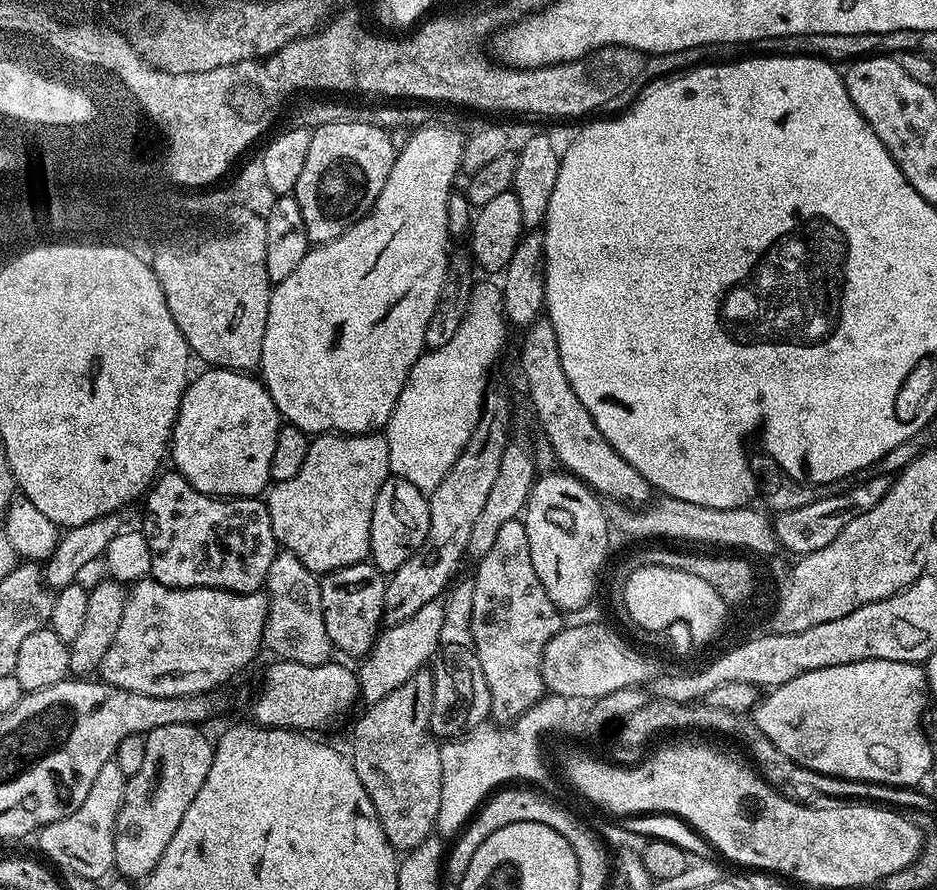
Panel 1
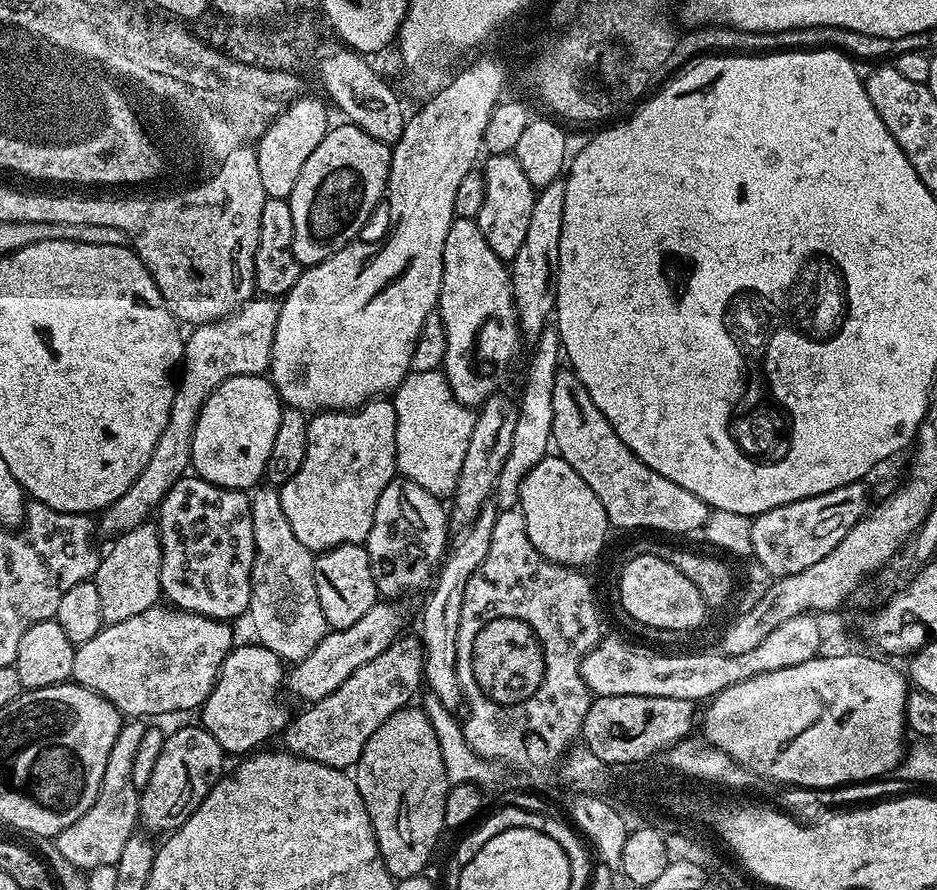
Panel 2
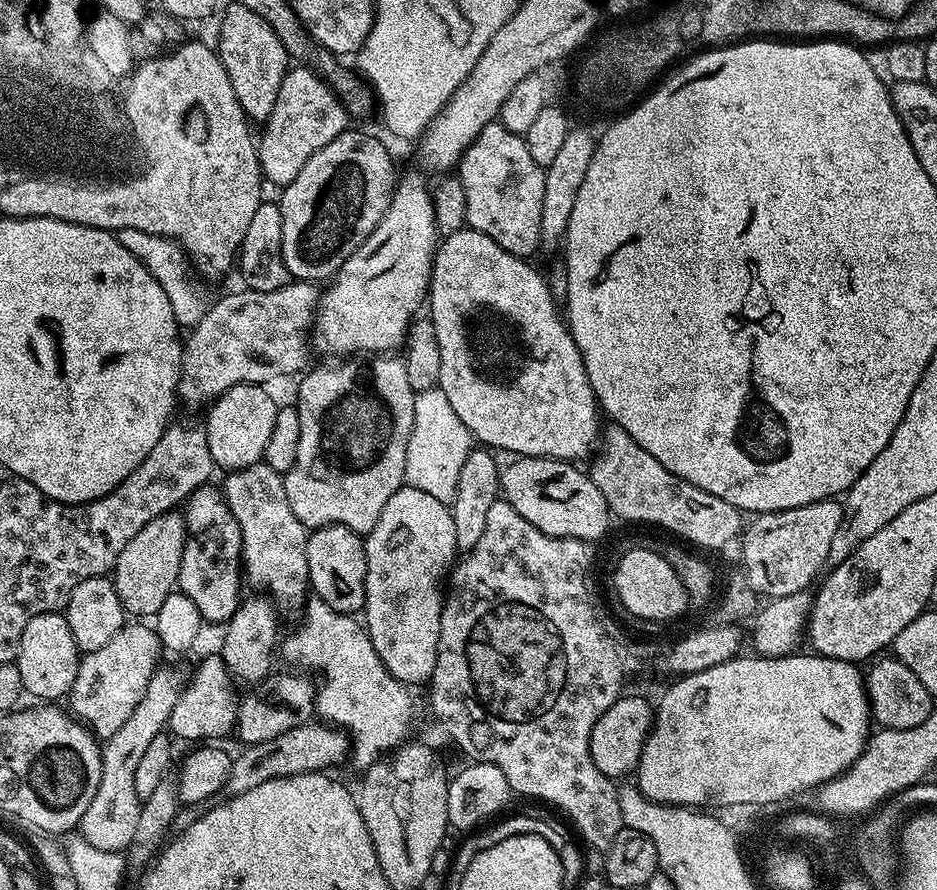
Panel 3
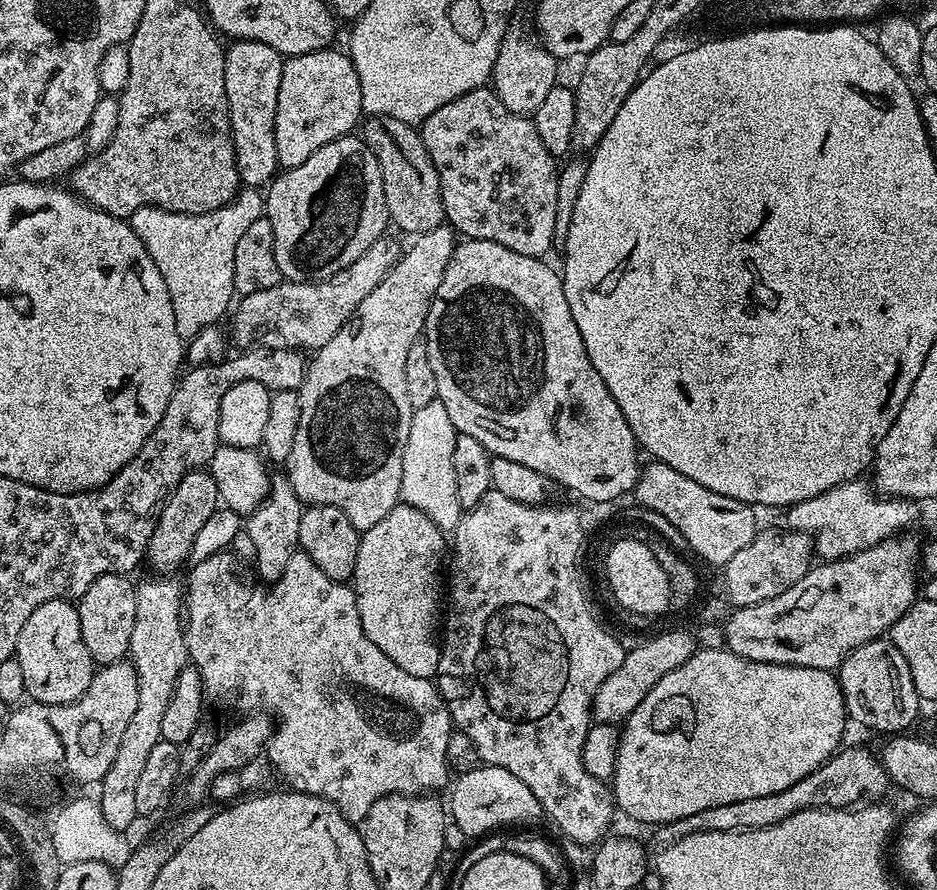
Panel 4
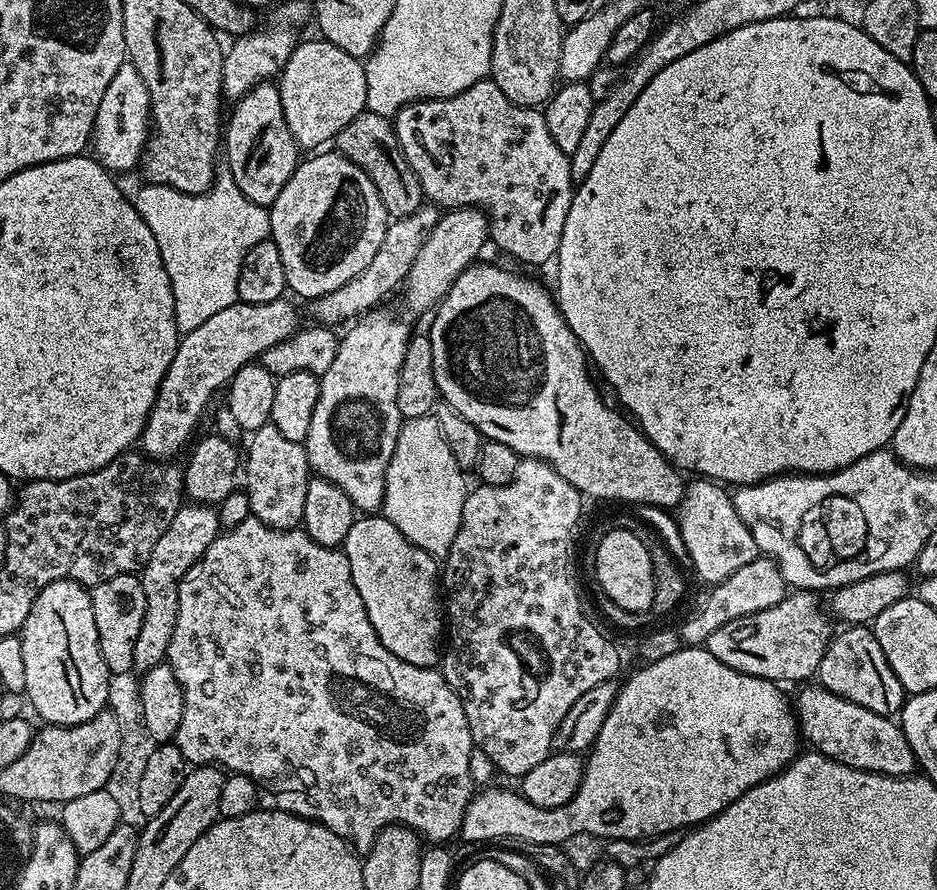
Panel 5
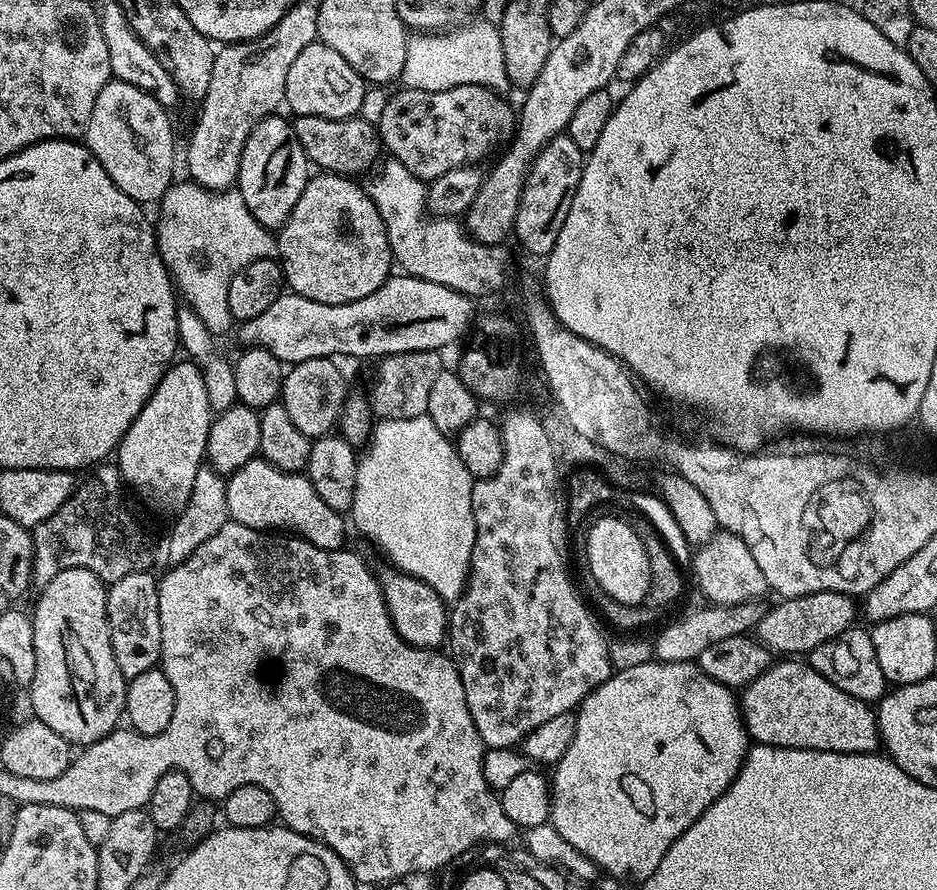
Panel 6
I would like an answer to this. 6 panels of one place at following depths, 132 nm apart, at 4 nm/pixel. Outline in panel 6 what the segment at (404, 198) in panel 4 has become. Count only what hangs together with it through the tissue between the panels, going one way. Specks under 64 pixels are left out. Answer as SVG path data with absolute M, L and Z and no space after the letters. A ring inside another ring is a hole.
M296 116L296 137L306 154L309 165L328 174L339 174L356 178L359 172L367 173L377 163L382 145L377 129L370 122L359 118L331 120L317 116ZM377 155L377 156L376 156Z

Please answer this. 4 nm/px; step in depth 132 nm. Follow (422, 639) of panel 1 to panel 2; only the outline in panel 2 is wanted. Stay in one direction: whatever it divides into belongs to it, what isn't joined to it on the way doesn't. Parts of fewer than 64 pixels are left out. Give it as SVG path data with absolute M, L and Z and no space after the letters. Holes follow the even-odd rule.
M401 635L378 658L354 670L334 694L311 701L305 712L300 712L284 732L283 747L293 755L306 757L320 765L348 770L360 760L362 750L378 726L390 714L407 709L412 695L419 693L424 679L424 645L419 635Z

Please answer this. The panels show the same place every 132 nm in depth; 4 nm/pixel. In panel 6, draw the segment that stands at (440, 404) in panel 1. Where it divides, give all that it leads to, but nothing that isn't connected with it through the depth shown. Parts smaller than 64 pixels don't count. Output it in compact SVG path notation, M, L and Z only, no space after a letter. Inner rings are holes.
M425 414L418 418L398 418L397 420L380 420L372 429L371 437L363 449L356 465L356 485L354 486L354 502L350 520L356 523L356 528L376 548L384 551L384 556L389 560L395 571L410 576L421 584L428 585L441 601L454 602L464 592L464 586L468 582L468 567L474 550L474 538L476 537L476 523L474 522L474 510L472 509L472 486L474 477L466 466L462 466L462 458L456 452L455 443L449 437L444 436L434 422Z

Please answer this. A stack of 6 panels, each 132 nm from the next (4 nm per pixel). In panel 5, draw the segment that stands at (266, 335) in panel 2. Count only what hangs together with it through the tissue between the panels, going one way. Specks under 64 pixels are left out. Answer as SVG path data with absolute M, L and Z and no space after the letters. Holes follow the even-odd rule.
M425 202L408 216L393 219L386 230L386 238L382 238L378 254L374 254L374 262L370 262L370 266L366 266L358 278L350 278L346 286L330 290L330 294L322 294L314 301L315 319L325 326L340 326L343 320L352 322L373 311L379 305L376 304L379 300L386 299L395 288L397 291L403 285L410 266L414 264L414 258L418 256L418 250L422 250L422 242L426 242L430 230L440 221L441 215L437 205Z

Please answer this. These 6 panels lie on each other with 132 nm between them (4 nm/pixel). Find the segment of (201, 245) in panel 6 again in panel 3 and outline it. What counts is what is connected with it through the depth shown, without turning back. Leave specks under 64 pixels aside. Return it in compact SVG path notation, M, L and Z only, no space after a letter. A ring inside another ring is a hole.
M122 228L115 235L118 242L122 242L122 246L126 246L126 250L130 250L130 254L134 254L134 258L138 258L138 262L142 262L142 266L146 266L146 270L150 270L150 274L158 282L158 286L162 286L162 290L166 290L166 298L170 298L170 310L174 310L174 318L181 329L195 328L196 323L208 311L210 304L209 301L204 301L204 292L196 285L197 277L179 243L166 236L146 234L146 230L137 228Z

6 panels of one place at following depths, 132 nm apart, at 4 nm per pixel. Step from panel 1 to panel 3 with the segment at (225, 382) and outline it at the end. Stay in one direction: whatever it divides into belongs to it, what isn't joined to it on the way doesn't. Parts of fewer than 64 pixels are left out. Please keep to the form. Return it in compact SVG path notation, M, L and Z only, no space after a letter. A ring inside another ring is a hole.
M239 384L228 388L217 400L212 401L207 409L206 431L210 454L217 469L235 470L263 461L266 442L270 442L270 433L274 430L278 407L277 401L272 401L268 391L267 387L259 384Z

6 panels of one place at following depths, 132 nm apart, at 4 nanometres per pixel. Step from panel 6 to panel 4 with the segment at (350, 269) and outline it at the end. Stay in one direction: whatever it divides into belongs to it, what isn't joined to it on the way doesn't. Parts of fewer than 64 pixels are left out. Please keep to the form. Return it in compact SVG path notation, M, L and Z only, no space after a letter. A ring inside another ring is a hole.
M356 134L343 136L334 142L326 142L326 146L322 146L322 150L314 150L314 154L310 154L310 158L306 158L306 162L302 162L302 166L281 171L272 183L267 185L266 215L274 230L274 258L278 258L278 270L281 277L285 281L306 280L309 282L330 279L334 274L338 274L338 270L342 270L358 258L362 258L362 254L366 254L366 250L370 250L372 243L385 235L384 227L389 227L386 194L382 190L382 170L378 166L378 158L374 158L374 154L368 149L363 138Z

